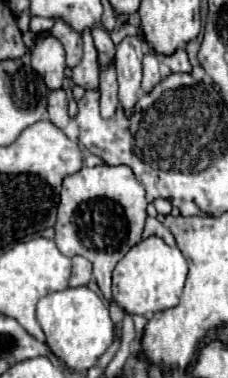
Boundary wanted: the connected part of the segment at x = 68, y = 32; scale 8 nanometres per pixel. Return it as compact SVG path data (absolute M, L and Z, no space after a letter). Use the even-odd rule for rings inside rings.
M56 20L56 24L52 26L52 30L48 34L54 34L66 50L66 64L70 68L74 68L80 58L82 58L82 34L78 30L74 30L70 24L66 24L64 20Z

